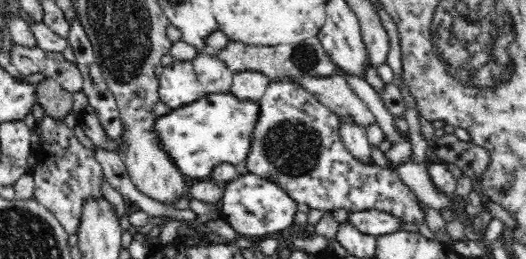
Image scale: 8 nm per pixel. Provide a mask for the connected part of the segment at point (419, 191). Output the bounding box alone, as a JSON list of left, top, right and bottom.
[395,160,453,212]

